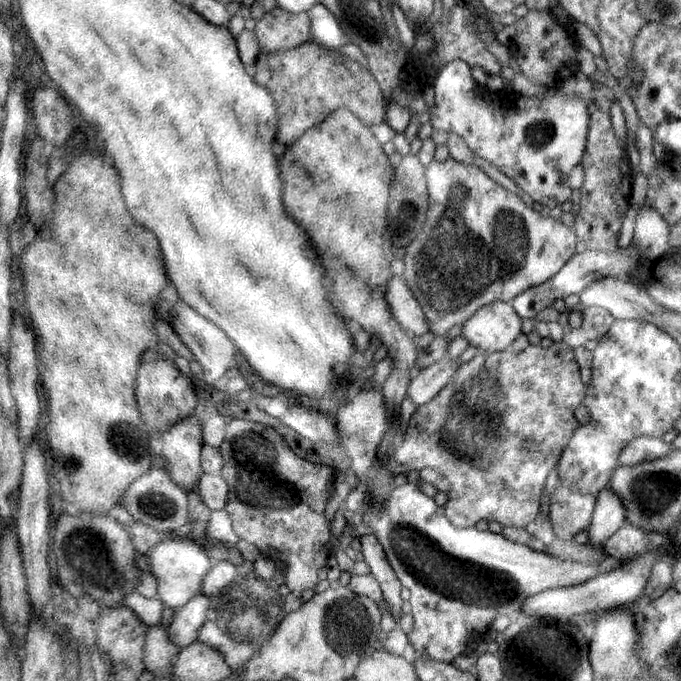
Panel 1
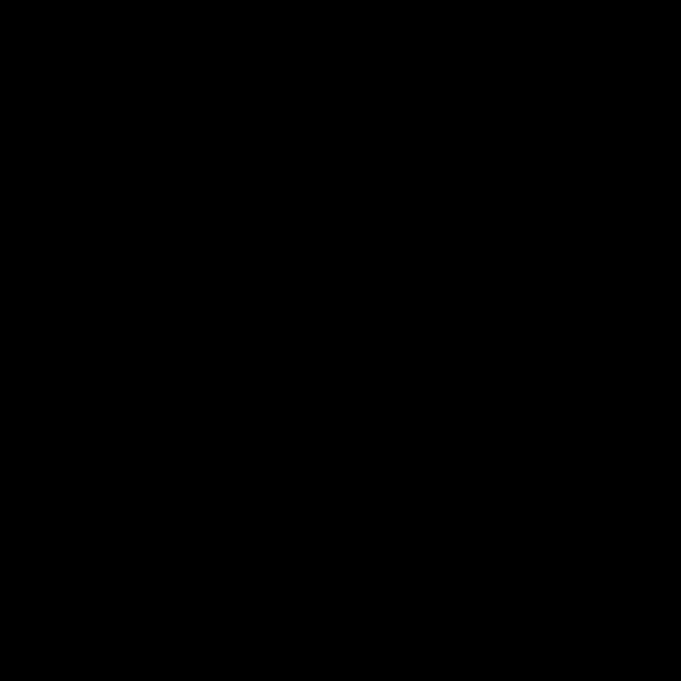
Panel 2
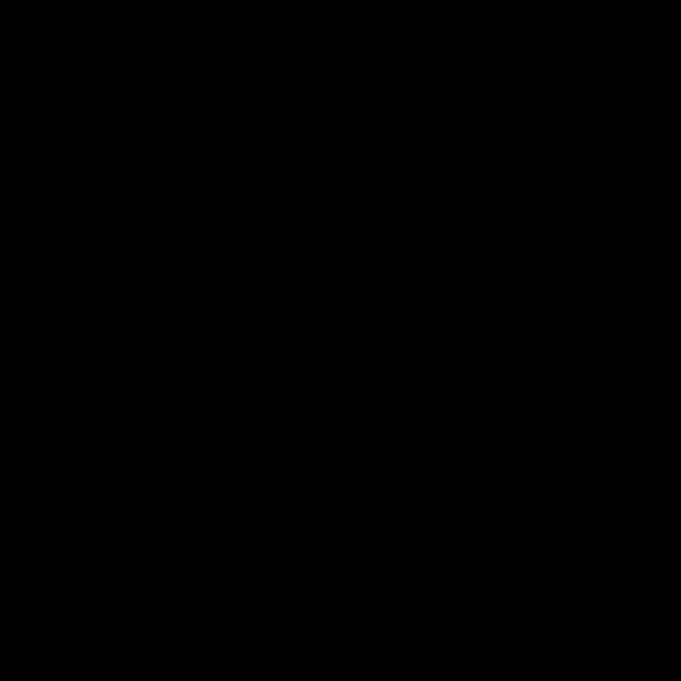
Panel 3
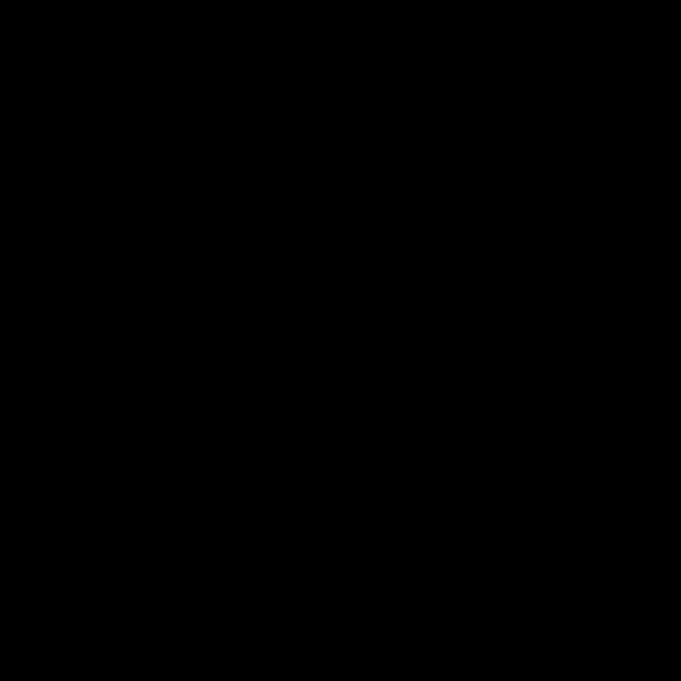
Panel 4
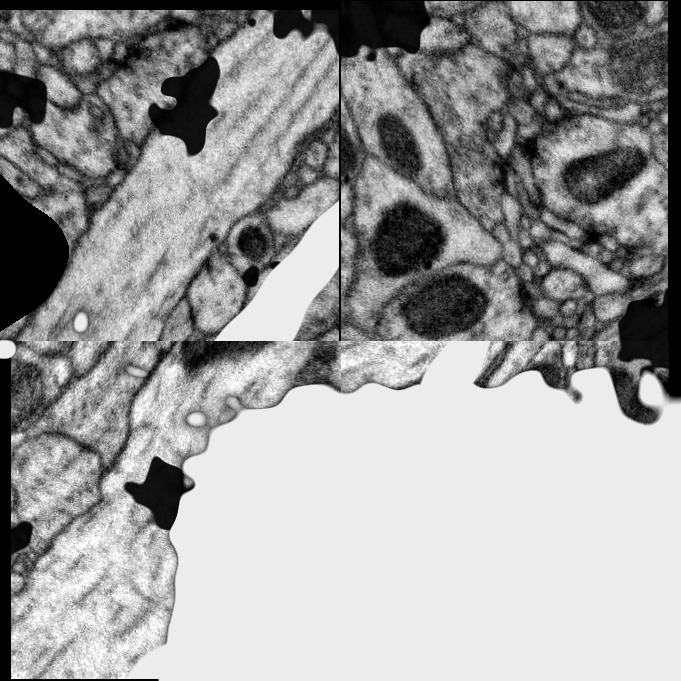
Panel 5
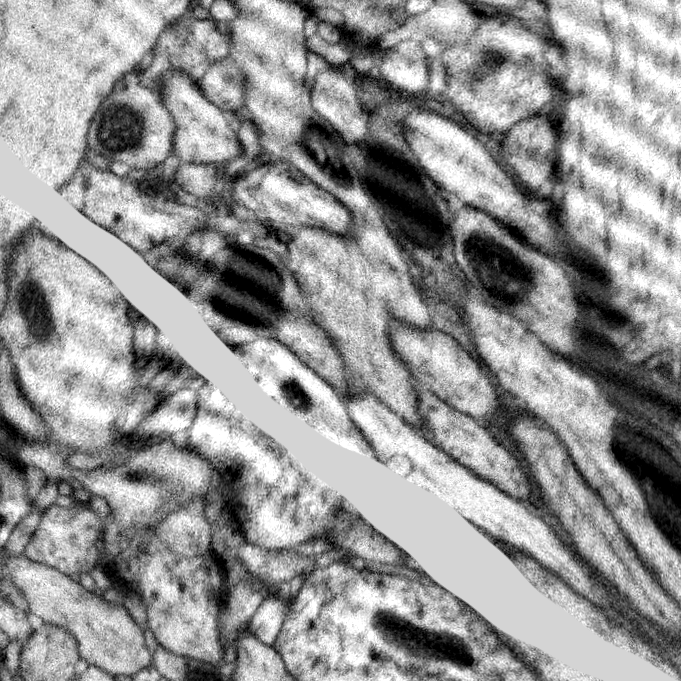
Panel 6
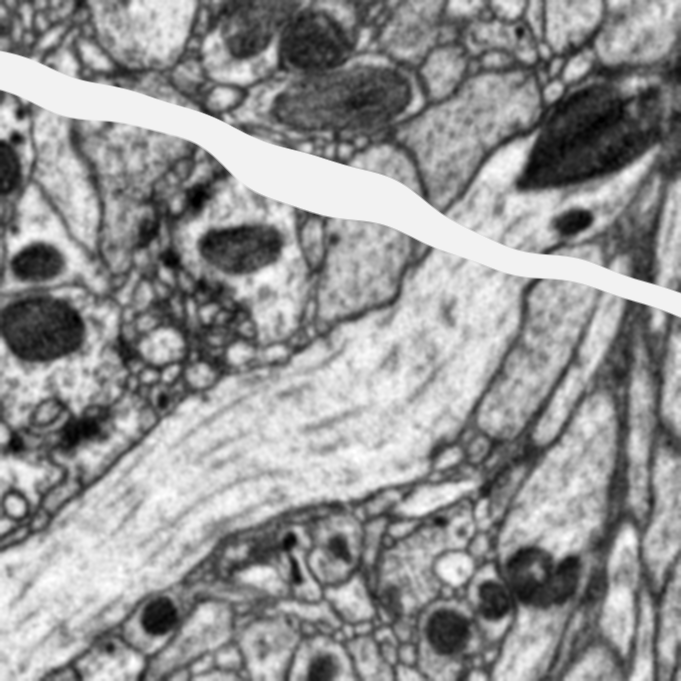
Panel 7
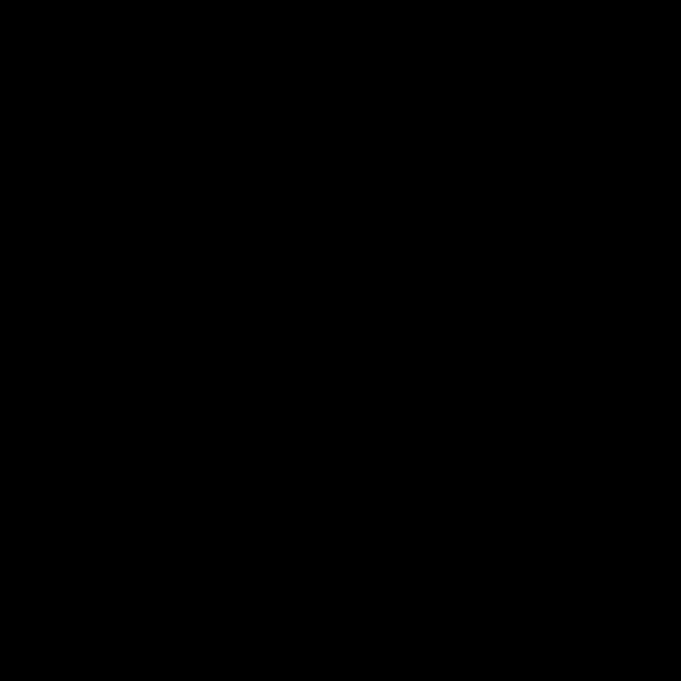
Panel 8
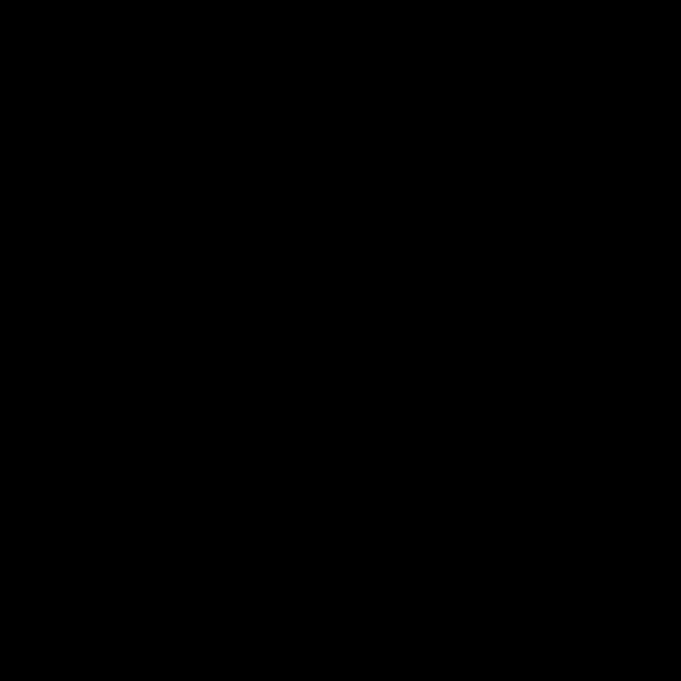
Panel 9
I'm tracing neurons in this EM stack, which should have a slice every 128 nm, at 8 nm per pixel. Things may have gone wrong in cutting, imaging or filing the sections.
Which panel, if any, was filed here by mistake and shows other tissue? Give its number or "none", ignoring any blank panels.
6

